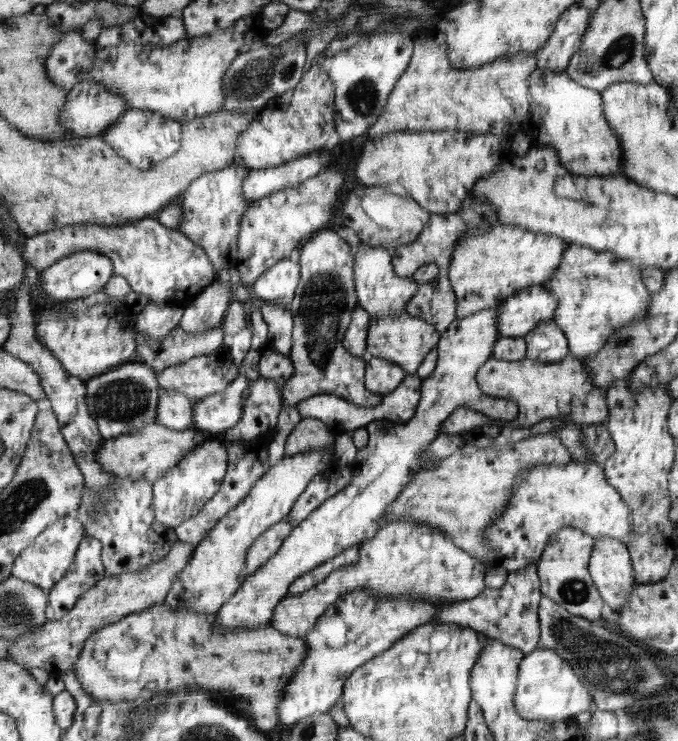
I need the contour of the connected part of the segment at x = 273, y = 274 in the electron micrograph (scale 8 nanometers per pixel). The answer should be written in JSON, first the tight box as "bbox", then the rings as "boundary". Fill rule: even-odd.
{"bbox":[250,257,301,305],"boundary":[[[286,257],[261,275],[250,286],[254,298],[260,303],[272,302],[288,305],[296,296],[301,281],[301,263]]]}

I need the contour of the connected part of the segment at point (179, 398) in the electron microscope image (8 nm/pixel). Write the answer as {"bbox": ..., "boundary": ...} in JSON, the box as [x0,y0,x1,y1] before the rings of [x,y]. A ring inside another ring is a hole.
{"bbox":[156,389,195,431],"boundary":[[[160,389],[160,392],[156,423],[176,431],[192,429],[195,419],[194,400],[166,389]]]}

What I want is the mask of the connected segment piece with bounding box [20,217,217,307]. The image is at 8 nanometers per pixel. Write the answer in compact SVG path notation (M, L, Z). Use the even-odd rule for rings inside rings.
M148 217L115 227L66 225L32 237L26 236L20 253L25 263L41 271L78 250L96 250L108 255L113 260L115 274L128 282L132 292L161 305L186 307L195 295L217 280L212 260L203 248L196 246L181 232Z

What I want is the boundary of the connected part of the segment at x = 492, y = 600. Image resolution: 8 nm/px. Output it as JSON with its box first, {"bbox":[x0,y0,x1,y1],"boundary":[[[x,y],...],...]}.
{"bbox":[432,563,541,655],"boundary":[[[530,563],[522,569],[509,571],[507,581],[500,588],[488,588],[467,601],[446,605],[432,622],[446,625],[468,626],[471,630],[496,639],[507,646],[517,647],[525,655],[534,653],[540,647],[541,626],[538,626],[538,602],[540,602],[540,575],[537,563]]]}

